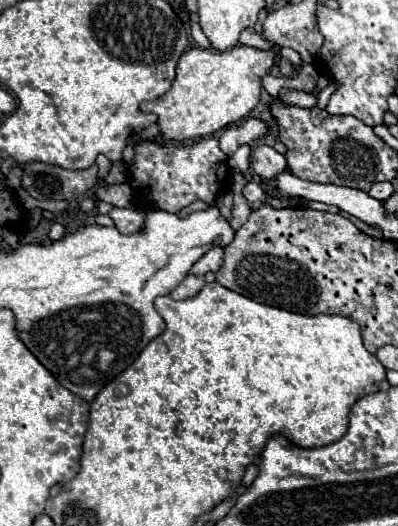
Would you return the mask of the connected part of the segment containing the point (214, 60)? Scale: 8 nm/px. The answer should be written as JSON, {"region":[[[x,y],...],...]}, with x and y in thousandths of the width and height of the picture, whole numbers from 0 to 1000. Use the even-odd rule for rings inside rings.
{"region":[[[590,87],[565,99],[475,91],[445,118],[430,167],[384,194],[354,198],[349,209],[394,221],[394,240],[410,266],[455,270],[530,259],[570,236],[601,232],[646,202],[656,148],[686,122],[691,99],[666,99],[631,87]]]}

